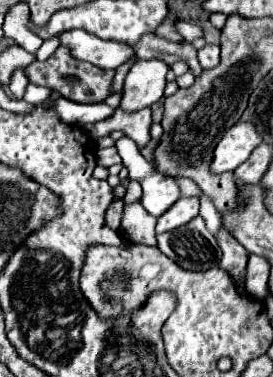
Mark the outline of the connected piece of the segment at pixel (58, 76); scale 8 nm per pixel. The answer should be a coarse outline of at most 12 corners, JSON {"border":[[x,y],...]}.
{"border":[[59,47],[27,67],[31,83],[75,103],[111,95],[115,71],[77,61]]}

